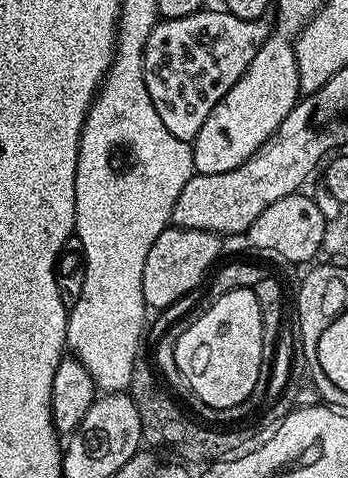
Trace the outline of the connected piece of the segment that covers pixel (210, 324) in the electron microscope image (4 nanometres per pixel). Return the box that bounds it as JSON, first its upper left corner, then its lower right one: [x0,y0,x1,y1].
[175,288,263,408]

